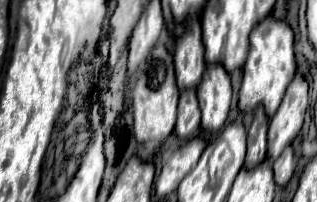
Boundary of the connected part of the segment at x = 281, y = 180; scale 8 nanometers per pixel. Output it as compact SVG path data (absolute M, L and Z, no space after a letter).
M288 146L278 160L274 160L274 180L278 186L286 186L294 174L294 160L292 160L292 146Z

